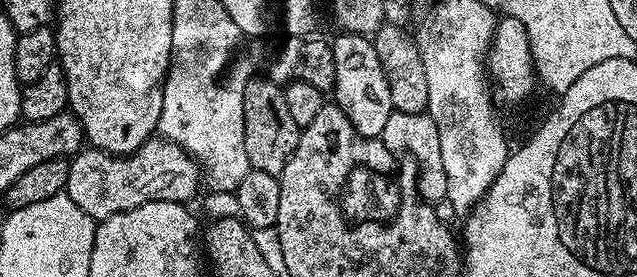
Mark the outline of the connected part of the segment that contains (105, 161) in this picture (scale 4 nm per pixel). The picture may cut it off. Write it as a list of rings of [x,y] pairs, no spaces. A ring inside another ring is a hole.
[[[153,137],[133,155],[108,155],[95,149],[77,151],[68,165],[66,190],[79,209],[99,221],[119,211],[138,209],[138,205],[146,205],[146,201],[187,204],[199,183],[202,183],[202,171],[197,160],[180,144]]]

